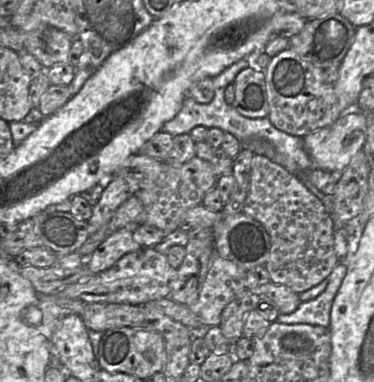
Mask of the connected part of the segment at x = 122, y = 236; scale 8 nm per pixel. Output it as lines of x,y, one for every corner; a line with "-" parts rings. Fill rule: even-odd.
122,228
107,237
86,258
85,264
93,274
110,269
121,257
141,249
133,238
132,228

